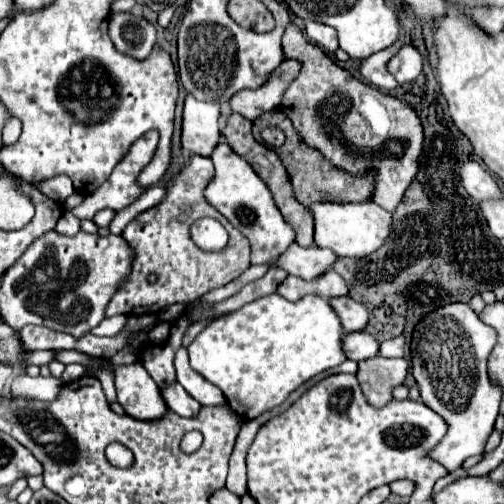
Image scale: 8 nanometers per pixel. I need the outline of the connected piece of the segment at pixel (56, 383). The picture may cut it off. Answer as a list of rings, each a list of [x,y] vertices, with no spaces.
[[[15,376],[11,384],[11,394],[21,398],[37,398],[37,400],[53,400],[63,386],[61,378],[31,378],[31,376]]]

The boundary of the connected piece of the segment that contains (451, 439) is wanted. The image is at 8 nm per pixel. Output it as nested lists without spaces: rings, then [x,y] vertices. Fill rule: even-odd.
[[[447,304],[427,314],[415,328],[411,340],[413,376],[425,406],[449,424],[447,436],[431,450],[431,458],[447,472],[461,468],[471,454],[483,454],[499,414],[501,394],[487,374],[487,358],[495,346],[495,330],[479,320],[469,304]]]

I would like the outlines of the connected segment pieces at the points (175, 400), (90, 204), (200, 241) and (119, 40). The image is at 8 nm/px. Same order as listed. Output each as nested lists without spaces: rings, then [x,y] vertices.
[[[171,384],[171,388],[161,390],[161,394],[163,394],[163,398],[165,398],[169,410],[173,410],[175,414],[185,416],[185,418],[191,418],[191,416],[199,414],[201,404],[199,404],[197,400],[193,400],[193,398],[185,392],[183,386],[179,386],[179,384]]]
[[[157,130],[147,132],[143,138],[139,138],[139,140],[131,146],[131,152],[115,166],[115,170],[113,170],[113,174],[107,178],[107,182],[101,184],[93,194],[85,196],[83,202],[81,202],[77,208],[73,208],[75,216],[79,216],[79,218],[89,218],[89,220],[91,220],[91,218],[95,216],[95,212],[99,212],[99,210],[103,210],[103,208],[111,208],[111,210],[117,212],[117,210],[123,210],[123,208],[127,208],[129,204],[133,204],[133,202],[145,192],[145,186],[137,184],[137,176],[139,176],[141,170],[151,162],[153,154],[155,154],[155,148],[157,148],[157,142],[159,142],[159,132],[157,132]]]
[[[213,218],[197,220],[191,228],[191,236],[203,250],[221,250],[227,244],[227,230]]]
[[[113,14],[109,18],[109,38],[119,52],[145,60],[155,46],[155,28],[143,16]]]

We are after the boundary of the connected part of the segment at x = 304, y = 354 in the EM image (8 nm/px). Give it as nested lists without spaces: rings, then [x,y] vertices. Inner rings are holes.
[[[271,294],[215,320],[193,340],[187,350],[191,368],[225,394],[227,404],[239,418],[253,420],[263,412],[283,404],[287,396],[309,378],[345,362],[347,356],[341,348],[343,334],[341,320],[329,300],[321,296],[305,296],[297,302],[289,302],[279,294]]]

